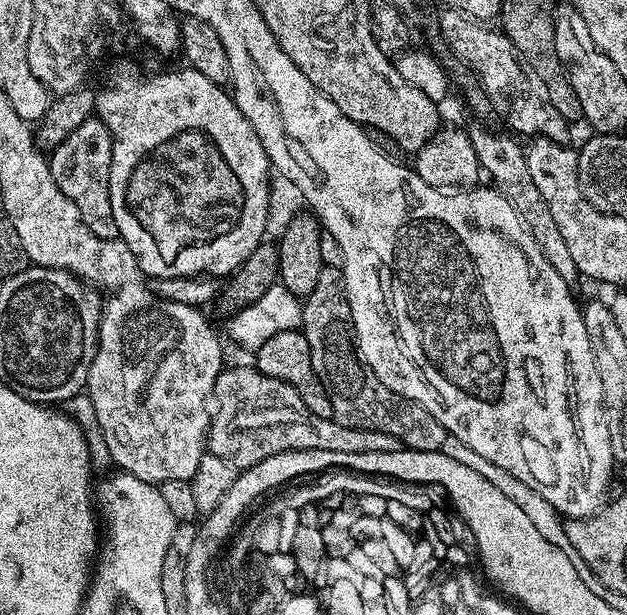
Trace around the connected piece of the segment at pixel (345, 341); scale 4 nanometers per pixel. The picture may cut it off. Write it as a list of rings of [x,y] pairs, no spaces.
[[[324,268],[319,274],[315,290],[304,297],[301,310],[301,328],[311,346],[311,366],[315,366],[318,378],[325,384],[331,398],[332,419],[343,426],[379,430],[399,438],[407,448],[420,452],[439,452],[446,438],[445,427],[423,406],[395,394],[370,368],[361,363],[353,338],[351,306],[345,293],[345,274],[340,268]]]

